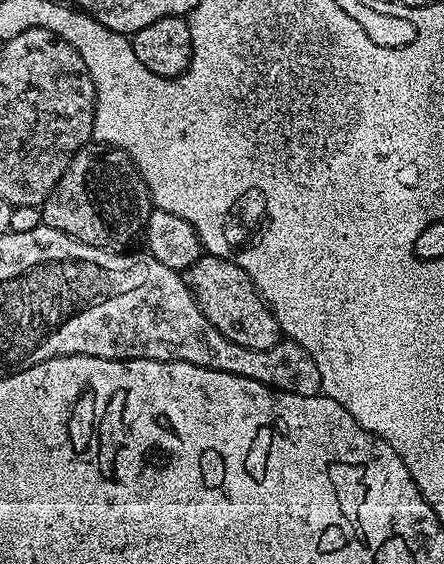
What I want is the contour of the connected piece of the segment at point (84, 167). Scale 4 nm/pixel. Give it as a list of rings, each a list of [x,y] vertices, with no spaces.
[[[85,146],[76,153],[76,157],[72,159],[52,193],[44,199],[42,224],[43,227],[58,230],[86,246],[124,250],[131,245],[128,243],[135,236],[139,237],[143,233],[153,207],[152,195],[148,193],[142,174],[125,152],[107,146]]]

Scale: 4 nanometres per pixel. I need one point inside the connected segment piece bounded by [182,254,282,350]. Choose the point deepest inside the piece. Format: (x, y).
(225, 293)

